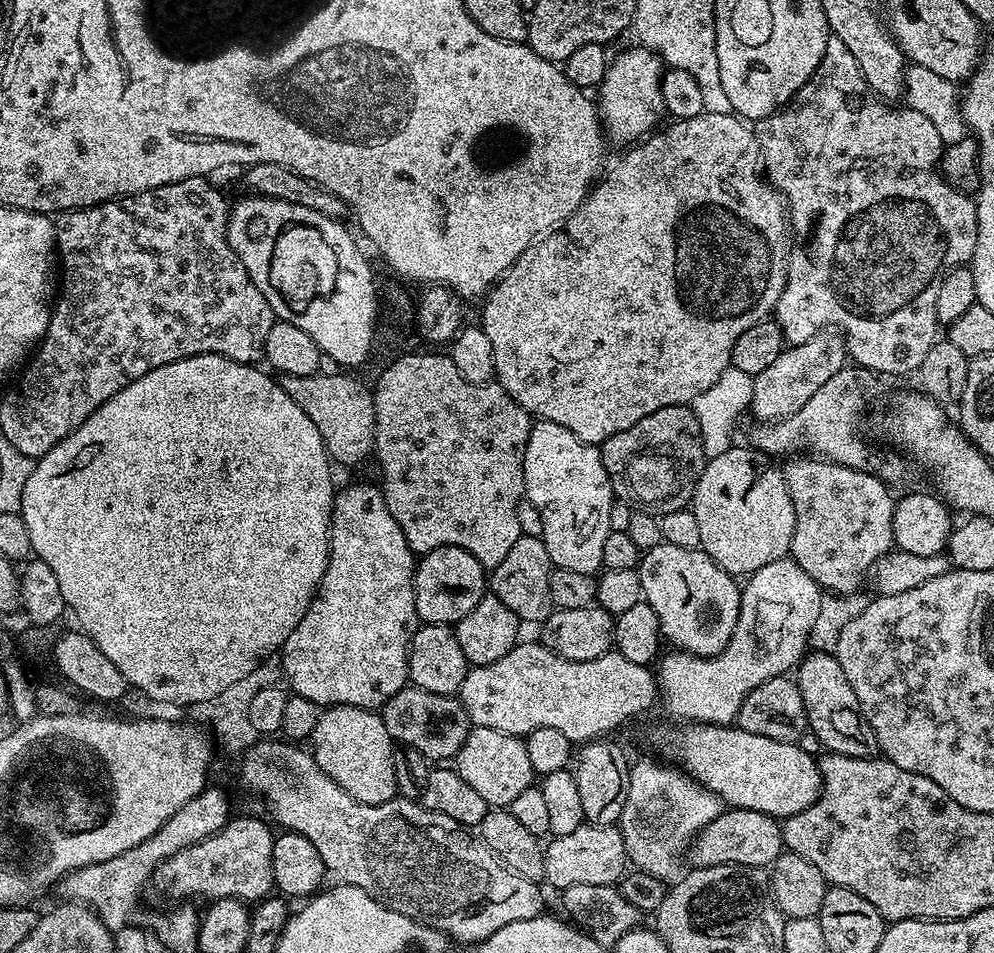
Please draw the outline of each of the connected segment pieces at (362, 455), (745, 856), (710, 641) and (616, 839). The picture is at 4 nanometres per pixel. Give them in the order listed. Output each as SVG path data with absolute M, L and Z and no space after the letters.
M317 374L314 376L280 376L280 385L306 410L306 418L318 426L318 434L324 440L324 449L327 450L329 457L337 465L340 464L360 464L367 456L373 455L376 447L376 401L373 393L360 380L355 380L355 375L340 374L344 376L324 376Z
M744 808L727 809L710 822L690 845L690 860L697 867L738 864L751 868L766 868L784 851L784 835L781 823L762 811L746 811Z
M656 542L652 549L643 553L642 559L638 565L640 581L642 582L642 590L644 591L644 600L654 610L654 614L658 614L658 622L660 623L660 635L665 641L672 643L673 649L689 652L692 656L714 656L723 651L734 634L735 626L738 625L739 606L741 585L738 583L737 577L731 576L726 570L722 570L709 558L700 548L683 548L682 546L674 546L673 544L665 544Z
M585 822L571 834L562 834L547 841L544 850L544 880L552 883L557 890L579 884L582 886L615 885L625 875L628 863L628 851L619 827Z

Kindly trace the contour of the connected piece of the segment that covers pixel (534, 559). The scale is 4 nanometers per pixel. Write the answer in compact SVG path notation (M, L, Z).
M521 534L518 542L514 542L506 558L498 562L496 568L490 572L490 592L491 595L498 598L525 625L536 624L543 625L548 615L554 611L550 596L550 580L554 565L550 554L546 554L546 546L539 535Z

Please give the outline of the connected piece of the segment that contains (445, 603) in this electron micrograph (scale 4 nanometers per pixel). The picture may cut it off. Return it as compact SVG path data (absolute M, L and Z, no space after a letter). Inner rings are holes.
M442 546L419 557L416 565L414 602L417 617L425 624L454 626L486 595L486 570L466 550L458 546Z

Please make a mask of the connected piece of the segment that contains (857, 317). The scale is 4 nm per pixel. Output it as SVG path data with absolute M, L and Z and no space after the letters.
M829 35L822 62L814 70L812 77L797 90L796 95L784 107L774 114L755 121L756 140L760 143L762 168L766 179L786 201L786 216L790 221L790 232L796 235L796 248L788 254L788 273L786 286L776 303L774 319L784 332L789 345L801 344L814 338L818 332L835 326L846 334L849 357L859 367L869 368L871 372L888 376L904 376L907 372L915 373L922 366L922 358L930 354L930 346L938 339L938 321L935 304L938 302L938 290L942 290L942 278L951 268L964 266L971 261L974 246L978 246L978 214L976 201L967 192L960 192L950 181L945 180L940 167L946 145L938 138L930 118L918 114L910 106L889 106L881 100L866 82L854 54L837 36Z

